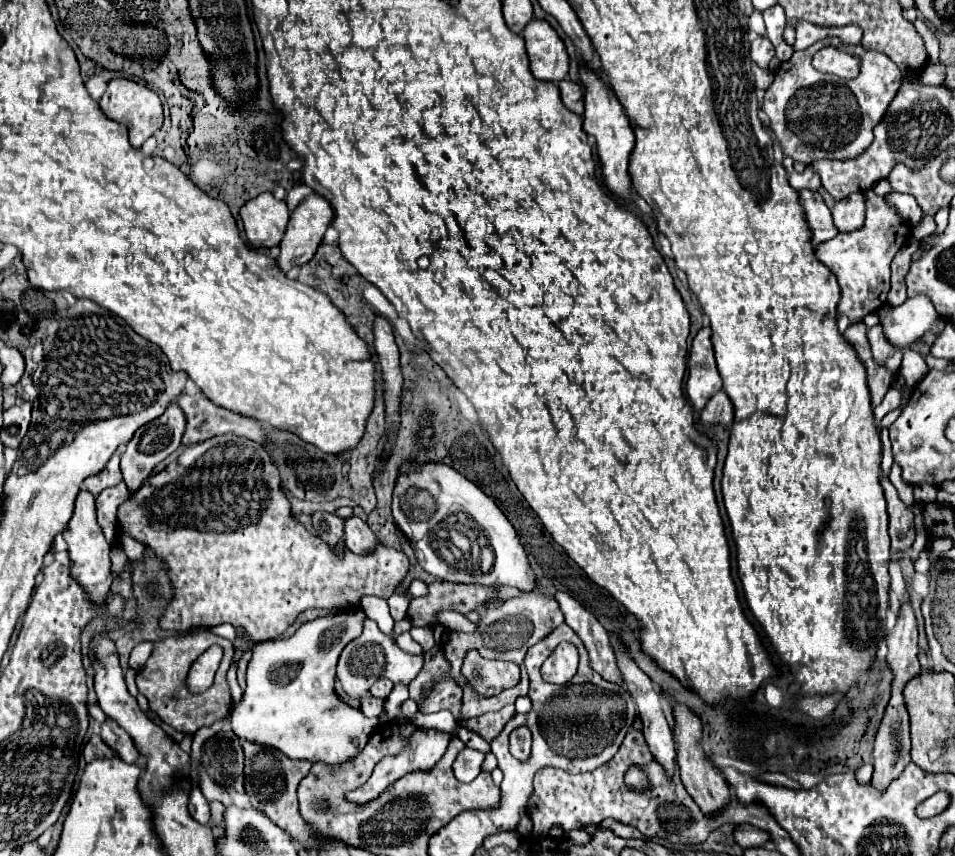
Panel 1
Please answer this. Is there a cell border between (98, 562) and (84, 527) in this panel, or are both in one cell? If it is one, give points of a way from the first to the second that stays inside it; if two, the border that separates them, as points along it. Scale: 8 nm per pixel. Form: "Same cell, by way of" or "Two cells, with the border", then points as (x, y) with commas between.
Same cell, by way of (93, 545)

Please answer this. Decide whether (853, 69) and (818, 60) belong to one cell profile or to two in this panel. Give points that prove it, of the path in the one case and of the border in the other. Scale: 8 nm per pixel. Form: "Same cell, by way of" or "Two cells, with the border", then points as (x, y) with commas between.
Same cell, by way of (854, 66), (835, 66)

